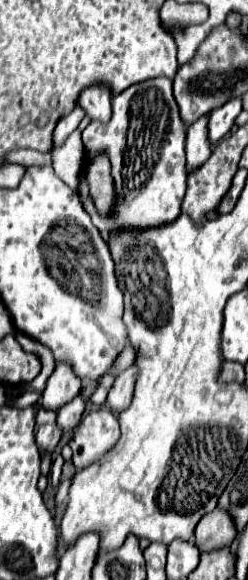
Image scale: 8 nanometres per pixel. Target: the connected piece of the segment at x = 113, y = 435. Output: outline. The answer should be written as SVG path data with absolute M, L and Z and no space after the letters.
M91 407L81 423L75 427L69 447L73 451L73 465L77 471L103 457L119 439L119 423L111 409Z

